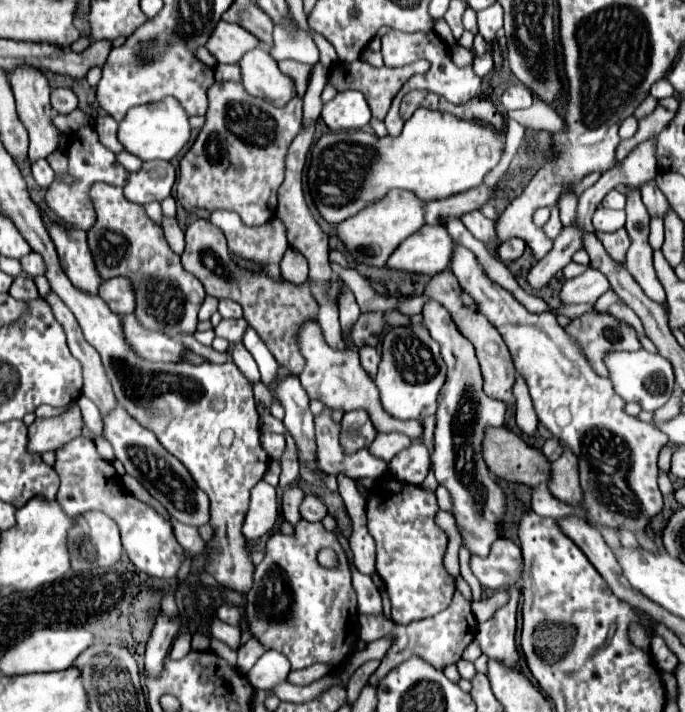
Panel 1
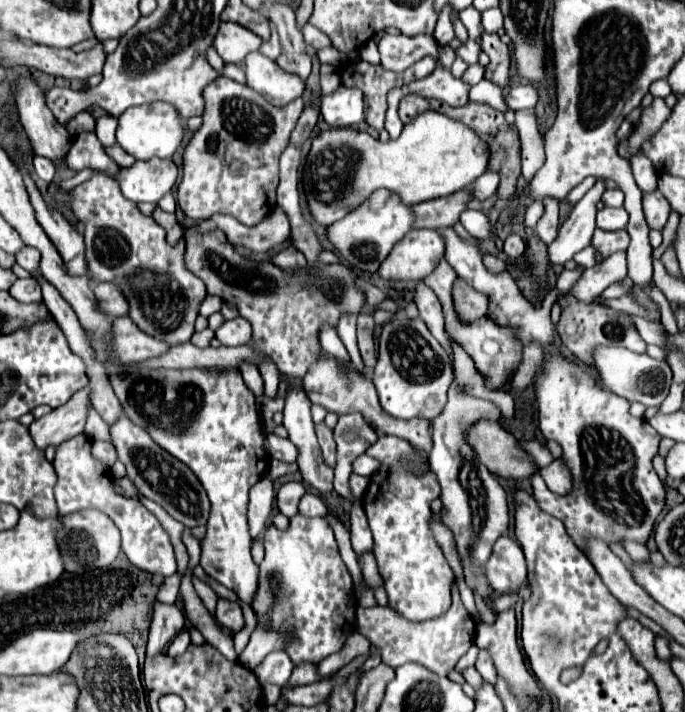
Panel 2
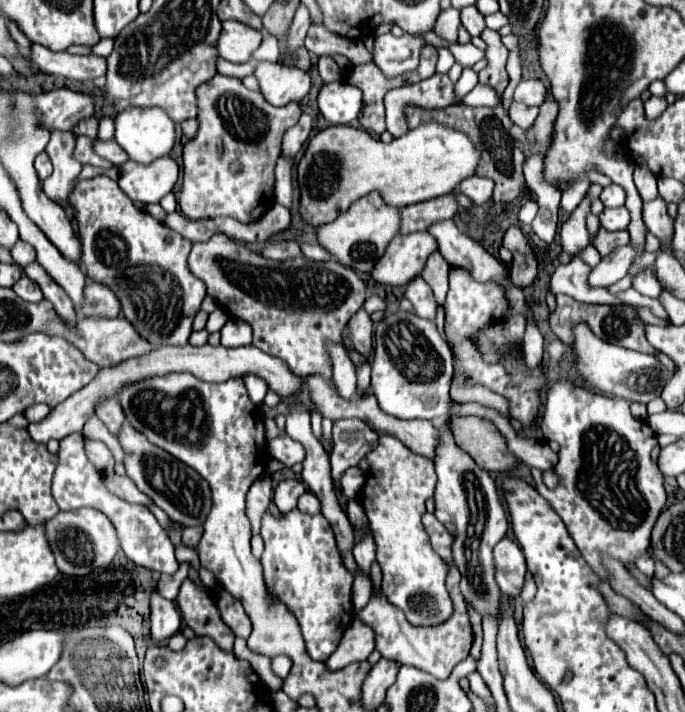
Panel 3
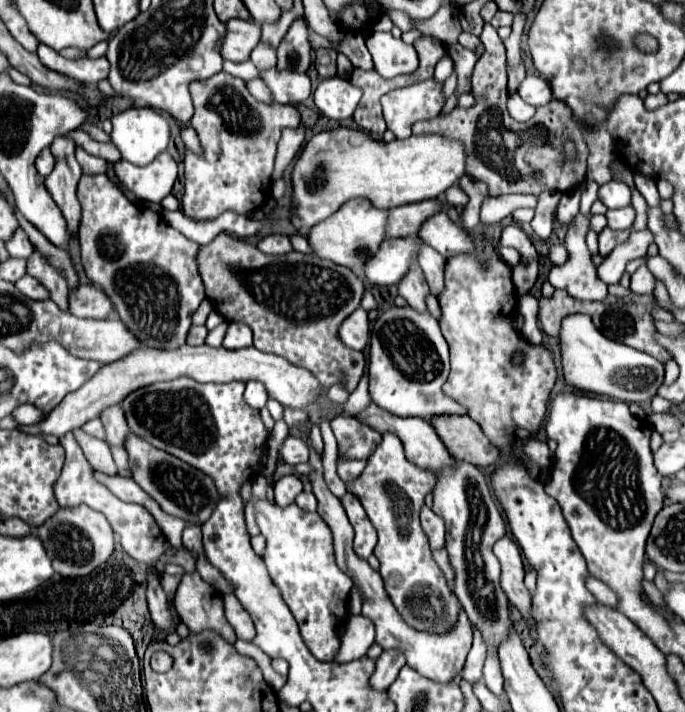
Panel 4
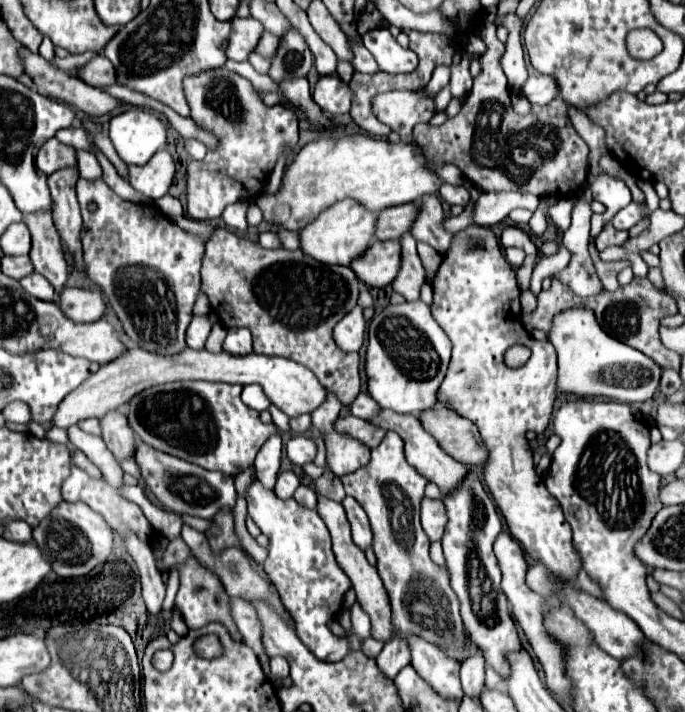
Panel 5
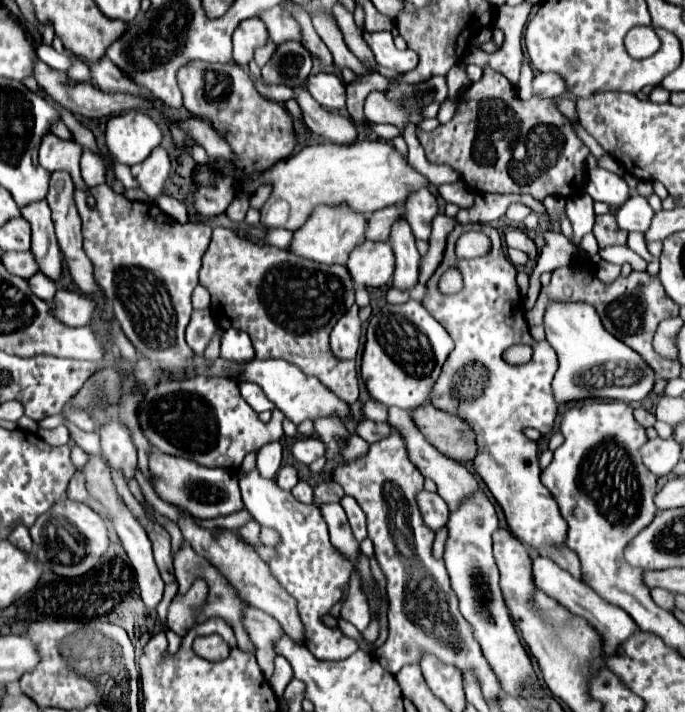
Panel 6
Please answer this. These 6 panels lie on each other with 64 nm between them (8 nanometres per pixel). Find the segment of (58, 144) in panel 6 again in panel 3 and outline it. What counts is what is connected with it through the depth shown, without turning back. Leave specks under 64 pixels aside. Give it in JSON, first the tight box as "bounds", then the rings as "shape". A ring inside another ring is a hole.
{"bounds":[36,152,52,180],"shape":[[[42,152],[42,154],[36,156],[36,172],[38,172],[40,180],[44,180],[44,178],[48,178],[52,174],[52,162],[50,162],[50,158],[48,158],[46,152]]]}

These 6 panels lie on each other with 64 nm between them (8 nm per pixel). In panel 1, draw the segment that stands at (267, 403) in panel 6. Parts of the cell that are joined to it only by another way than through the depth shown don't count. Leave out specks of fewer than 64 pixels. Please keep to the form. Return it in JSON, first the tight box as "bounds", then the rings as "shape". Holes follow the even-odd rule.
{"bounds":[230,344,260,384],"shape":[[[234,344],[234,346],[230,348],[230,354],[232,354],[234,364],[242,370],[242,374],[248,378],[248,382],[250,382],[250,384],[260,382],[260,372],[258,372],[258,366],[256,366],[256,362],[254,362],[252,354],[244,348],[244,344]]]}

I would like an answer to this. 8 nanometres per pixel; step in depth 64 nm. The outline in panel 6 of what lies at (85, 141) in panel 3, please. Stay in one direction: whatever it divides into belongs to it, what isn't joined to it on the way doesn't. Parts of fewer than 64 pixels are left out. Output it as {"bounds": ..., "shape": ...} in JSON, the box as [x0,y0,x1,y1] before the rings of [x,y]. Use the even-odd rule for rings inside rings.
{"bounds":[80,150,106,186],"shape":[[[90,150],[82,152],[82,160],[80,160],[81,176],[88,186],[98,186],[106,182],[106,166],[102,162],[102,158]]]}

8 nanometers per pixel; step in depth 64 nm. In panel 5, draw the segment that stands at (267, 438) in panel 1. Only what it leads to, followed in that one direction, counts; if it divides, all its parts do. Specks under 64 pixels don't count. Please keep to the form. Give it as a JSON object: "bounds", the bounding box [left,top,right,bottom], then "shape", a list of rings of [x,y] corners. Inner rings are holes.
{"bounds":[286,436,316,464],"shape":[[[292,436],[286,444],[286,452],[288,452],[288,458],[292,460],[292,464],[306,464],[306,462],[312,462],[314,456],[316,456],[316,442],[312,438],[306,438],[306,436]]]}

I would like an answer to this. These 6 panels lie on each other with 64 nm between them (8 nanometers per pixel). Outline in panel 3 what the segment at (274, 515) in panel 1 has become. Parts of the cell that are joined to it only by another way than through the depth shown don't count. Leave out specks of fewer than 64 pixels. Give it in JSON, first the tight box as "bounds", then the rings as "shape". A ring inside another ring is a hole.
{"bounds":[246,474,272,534],"shape":[[[264,474],[250,486],[246,498],[246,516],[252,524],[252,534],[260,532],[260,516],[268,510],[270,500],[272,500],[272,484],[270,484],[270,476]]]}

